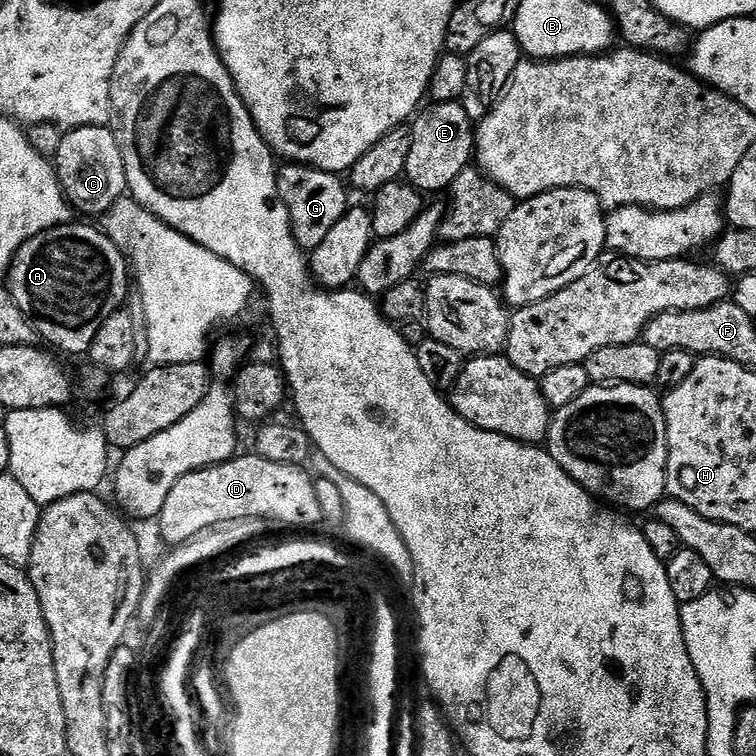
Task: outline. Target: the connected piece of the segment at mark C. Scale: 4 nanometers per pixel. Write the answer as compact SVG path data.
M111 127L73 128L64 132L62 146L54 161L56 177L64 198L77 213L103 217L125 195L128 179L122 162L122 150Z

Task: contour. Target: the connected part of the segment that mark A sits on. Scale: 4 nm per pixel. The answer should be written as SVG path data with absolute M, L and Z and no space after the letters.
M76 223L59 224L27 240L12 260L6 287L14 302L34 321L45 345L53 344L48 346L83 357L102 322L125 307L130 264L120 247L99 227Z

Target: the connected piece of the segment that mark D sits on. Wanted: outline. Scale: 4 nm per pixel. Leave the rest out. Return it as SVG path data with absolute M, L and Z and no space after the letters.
M237 454L231 460L218 465L198 469L188 473L174 483L174 488L167 495L163 503L161 514L158 517L160 524L160 536L168 543L168 546L177 548L193 540L196 536L208 532L211 528L217 528L219 524L225 524L231 520L262 520L271 522L277 520L280 524L289 524L292 528L312 528L323 521L323 514L318 504L316 480L311 475L307 476L304 468L294 466L281 466L278 462L266 462L266 458L255 454L243 456Z

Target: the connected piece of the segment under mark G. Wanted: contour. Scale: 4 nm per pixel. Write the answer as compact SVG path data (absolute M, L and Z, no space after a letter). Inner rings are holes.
M288 162L279 169L276 178L278 194L290 214L294 238L305 253L311 254L315 248L322 246L326 234L330 234L330 229L338 222L338 218L348 212L350 188L345 181L344 185L340 180L343 179L337 173L311 168L308 164Z

